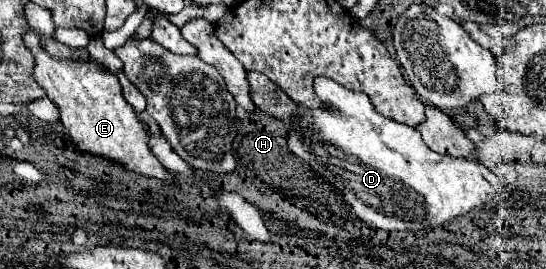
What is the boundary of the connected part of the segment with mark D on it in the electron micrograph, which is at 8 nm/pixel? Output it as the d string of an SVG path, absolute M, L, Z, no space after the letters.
M316 77L314 91L326 103L326 107L300 107L296 129L288 137L288 147L306 163L320 165L326 171L324 177L334 181L336 187L344 191L346 201L364 223L384 231L418 231L438 227L454 217L466 215L468 211L480 209L498 199L504 185L500 177L476 161L452 159L432 151L426 147L414 127L400 125L392 119L386 119L384 115L378 115L366 93L354 93L328 77Z

